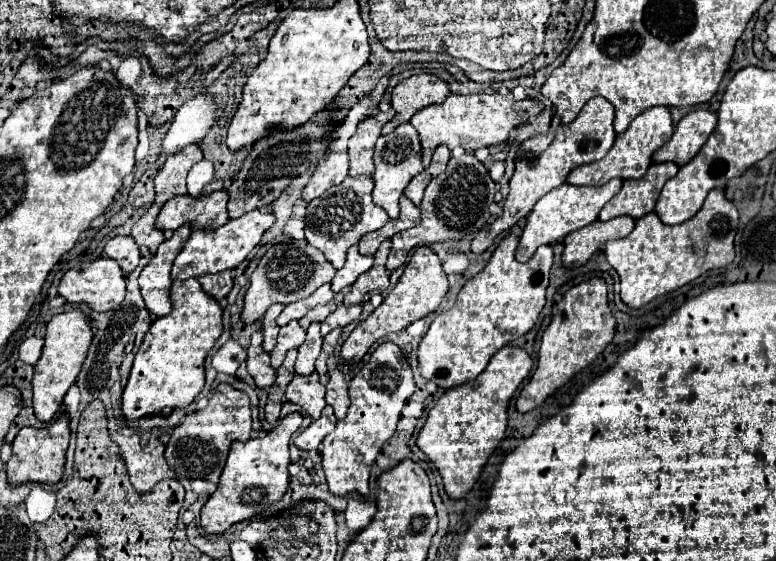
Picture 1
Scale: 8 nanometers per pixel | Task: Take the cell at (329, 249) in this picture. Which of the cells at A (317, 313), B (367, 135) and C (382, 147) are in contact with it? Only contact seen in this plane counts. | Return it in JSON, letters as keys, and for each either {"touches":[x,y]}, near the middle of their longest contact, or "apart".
{"A":"apart","B":{"touches":[360,175]},"C":{"touches":[376,203]}}

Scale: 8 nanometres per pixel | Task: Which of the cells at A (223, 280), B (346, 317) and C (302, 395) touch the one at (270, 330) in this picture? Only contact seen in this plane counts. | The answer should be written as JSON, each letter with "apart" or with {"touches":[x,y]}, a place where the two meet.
{"A":"apart","B":"apart","C":"apart"}

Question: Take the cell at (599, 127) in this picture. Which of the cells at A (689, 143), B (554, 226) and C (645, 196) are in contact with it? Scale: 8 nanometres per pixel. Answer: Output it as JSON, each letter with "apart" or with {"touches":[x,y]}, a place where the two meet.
{"A":"apart","B":{"touches":[543,196]},"C":"apart"}

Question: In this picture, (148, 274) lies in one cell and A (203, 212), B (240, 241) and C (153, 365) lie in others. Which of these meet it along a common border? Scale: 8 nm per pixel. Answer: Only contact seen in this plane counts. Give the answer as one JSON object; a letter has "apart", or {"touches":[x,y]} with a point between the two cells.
{"A":{"touches":[180,227]},"B":{"touches":[177,255]},"C":{"touches":[169,301]}}

